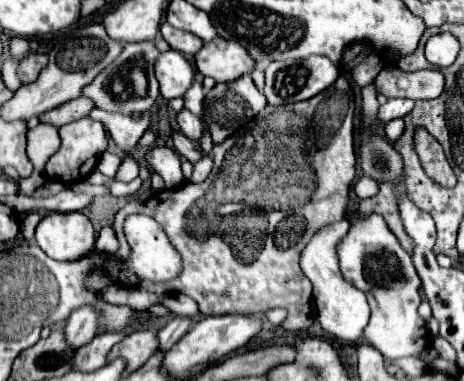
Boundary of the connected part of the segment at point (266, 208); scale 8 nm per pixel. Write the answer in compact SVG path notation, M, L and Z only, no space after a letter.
M340 76L328 90L320 92L318 96L306 100L306 102L296 102L296 104L286 104L286 106L266 106L258 116L254 116L246 128L240 128L236 130L230 140L224 140L222 144L214 144L212 148L212 158L214 158L214 168L208 176L206 182L202 184L184 184L180 188L172 188L172 190L162 190L162 192L156 192L152 198L148 198L144 204L132 204L128 202L122 210L118 210L116 218L114 218L114 232L118 236L118 242L120 242L120 250L114 254L114 258L128 258L131 254L131 248L126 242L125 235L122 234L122 224L124 224L124 218L128 214L134 214L134 212L140 212L140 214L148 214L152 216L156 222L162 224L162 228L166 230L170 242L174 244L174 248L182 254L182 262L184 262L184 272L172 280L172 282L166 282L166 284L150 284L143 280L139 283L138 288L128 288L128 292L124 292L124 304L128 304L130 308L134 310L148 310L150 306L158 304L160 296L166 294L166 292L180 292L180 294L186 294L190 298L194 298L198 304L200 304L200 310L204 316L210 316L210 314L262 314L264 310L270 310L270 308L286 308L288 316L286 320L282 322L282 328L286 330L306 330L314 324L314 314L312 314L312 284L310 280L304 276L304 272L300 270L300 250L304 248L304 244L308 244L308 240L314 236L316 230L320 230L324 224L332 224L332 222L338 222L344 218L344 212L346 212L346 206L348 206L348 188L354 180L354 174L356 174L356 154L354 154L354 138L352 138L352 114L354 114L354 102L350 98L350 82L346 76Z

